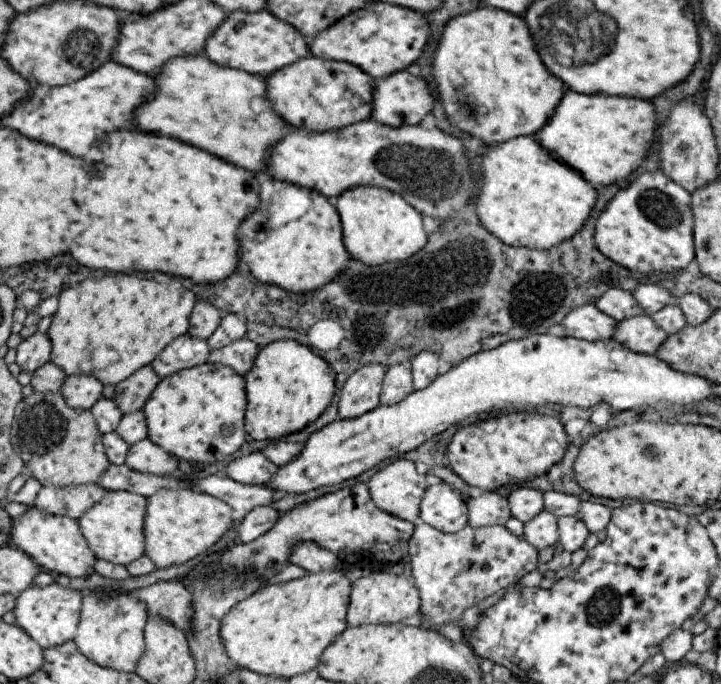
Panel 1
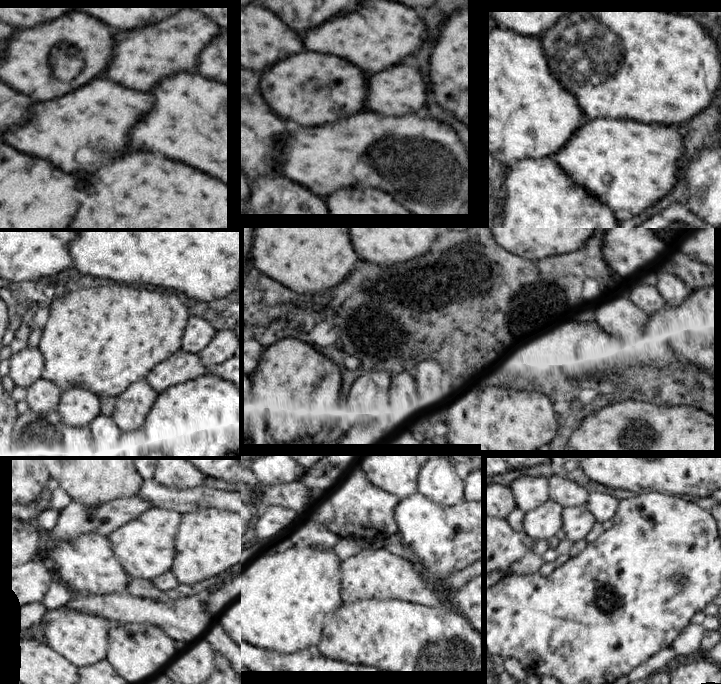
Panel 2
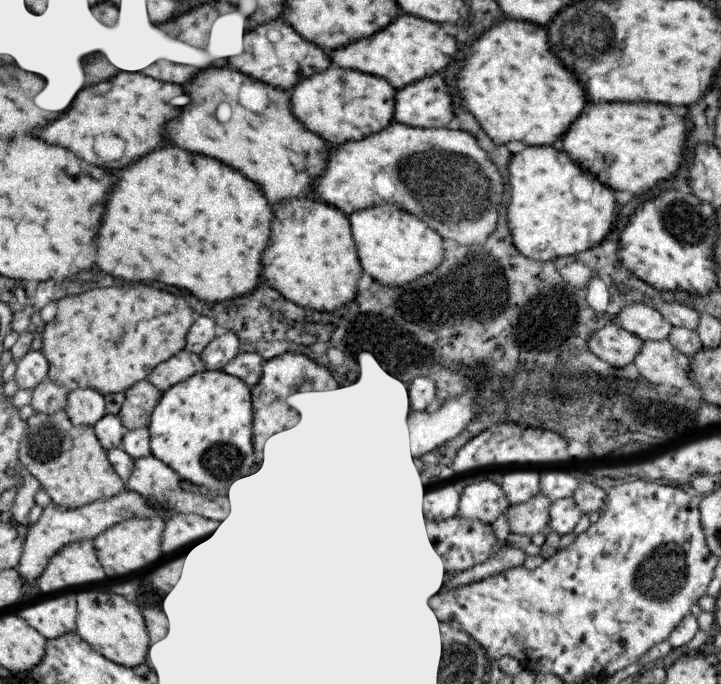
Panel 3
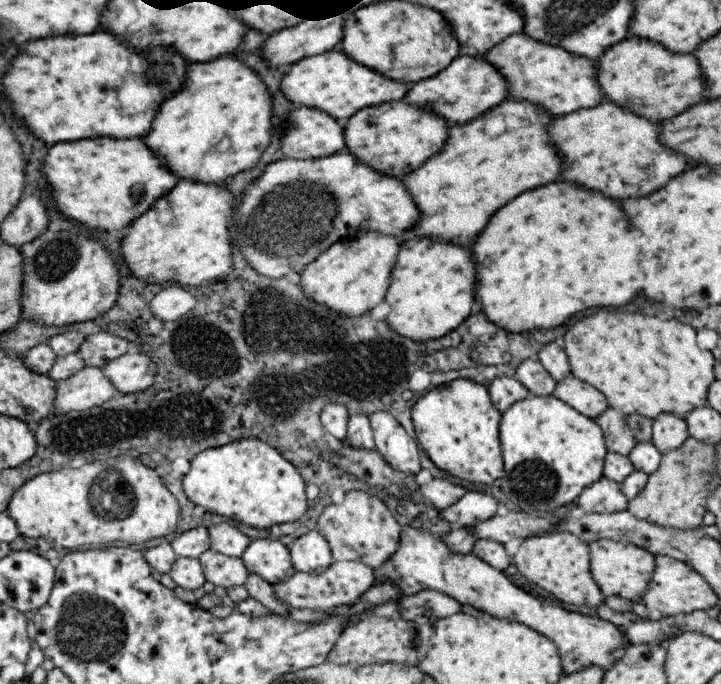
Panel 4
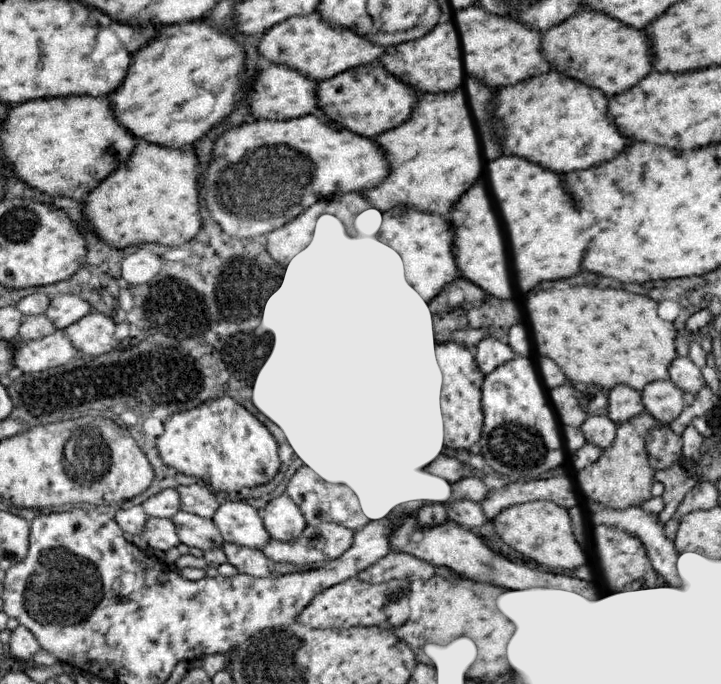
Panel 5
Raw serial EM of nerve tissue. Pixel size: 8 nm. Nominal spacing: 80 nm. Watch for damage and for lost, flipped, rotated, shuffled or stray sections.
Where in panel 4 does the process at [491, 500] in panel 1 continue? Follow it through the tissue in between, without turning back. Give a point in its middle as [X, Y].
[272, 560]

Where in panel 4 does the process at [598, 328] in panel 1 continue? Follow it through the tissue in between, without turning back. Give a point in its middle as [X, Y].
[129, 373]

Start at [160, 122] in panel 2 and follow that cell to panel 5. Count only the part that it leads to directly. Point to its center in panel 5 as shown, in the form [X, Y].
[453, 136]

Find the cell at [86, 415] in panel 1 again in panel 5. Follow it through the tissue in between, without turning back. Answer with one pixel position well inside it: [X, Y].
[621, 479]

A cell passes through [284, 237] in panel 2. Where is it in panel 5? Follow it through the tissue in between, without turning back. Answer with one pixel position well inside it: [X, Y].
[408, 259]

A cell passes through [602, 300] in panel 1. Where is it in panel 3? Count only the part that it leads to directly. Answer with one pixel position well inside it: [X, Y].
[646, 323]

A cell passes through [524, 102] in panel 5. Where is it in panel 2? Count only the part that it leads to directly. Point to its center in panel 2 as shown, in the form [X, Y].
[90, 125]

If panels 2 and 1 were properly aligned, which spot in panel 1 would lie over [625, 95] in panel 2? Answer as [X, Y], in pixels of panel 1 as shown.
[617, 73]

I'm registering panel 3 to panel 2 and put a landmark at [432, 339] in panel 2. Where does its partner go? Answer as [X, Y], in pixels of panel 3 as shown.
[430, 350]

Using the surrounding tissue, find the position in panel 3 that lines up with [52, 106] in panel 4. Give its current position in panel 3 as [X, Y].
[696, 69]

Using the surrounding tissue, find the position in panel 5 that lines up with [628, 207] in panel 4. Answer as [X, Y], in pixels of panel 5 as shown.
[588, 177]

